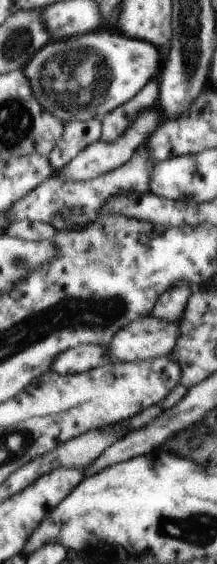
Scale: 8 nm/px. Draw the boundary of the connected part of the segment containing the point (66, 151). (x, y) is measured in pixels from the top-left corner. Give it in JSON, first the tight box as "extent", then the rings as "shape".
{"extent":[48,119,103,170],"shape":[[[103,119],[65,123],[65,133],[62,135],[61,141],[48,156],[55,170],[63,169],[87,146],[100,141],[102,135]]]}

